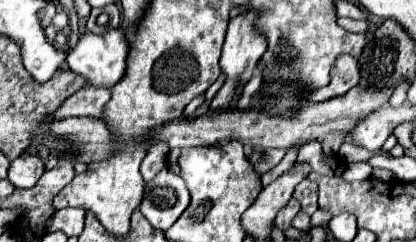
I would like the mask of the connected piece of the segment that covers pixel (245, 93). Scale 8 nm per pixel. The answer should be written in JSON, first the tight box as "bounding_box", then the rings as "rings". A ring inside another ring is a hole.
{"bounding_box":[238,75,263,111],"rings":[[[254,75],[244,86],[240,99],[238,101],[238,110],[246,111],[251,103],[251,98],[257,90],[261,88],[263,78],[261,75]]]}

